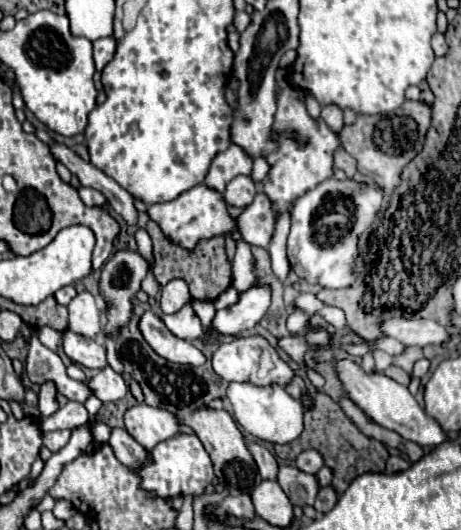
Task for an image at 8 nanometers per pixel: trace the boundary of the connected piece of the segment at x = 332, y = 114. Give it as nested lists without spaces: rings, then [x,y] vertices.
[[[326,105],[326,107],[322,107],[322,119],[336,131],[336,133],[340,133],[340,129],[342,129],[342,109],[338,107],[338,105]]]

